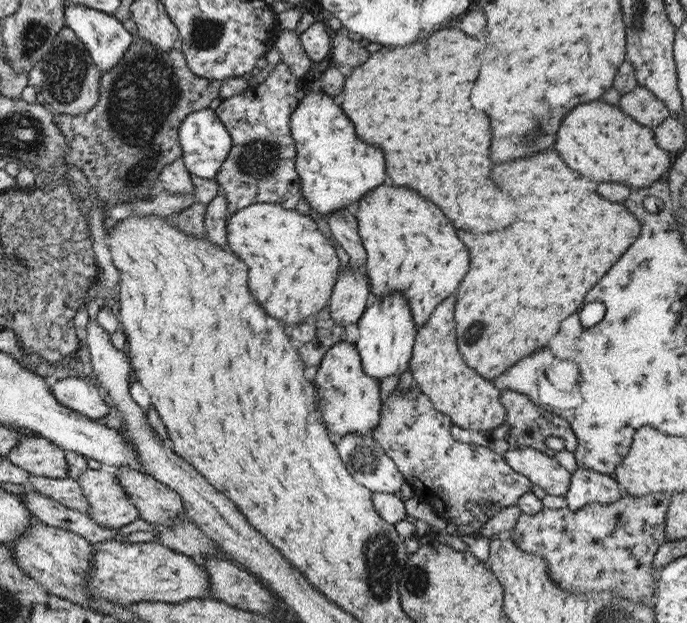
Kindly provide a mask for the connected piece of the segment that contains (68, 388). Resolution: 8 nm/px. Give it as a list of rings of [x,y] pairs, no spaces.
[[[78,377],[57,380],[51,386],[51,394],[61,406],[71,408],[91,420],[98,420],[111,411],[111,406],[103,400],[96,385],[85,383]]]

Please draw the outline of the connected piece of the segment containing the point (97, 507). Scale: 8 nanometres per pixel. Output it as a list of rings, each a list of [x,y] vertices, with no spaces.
[[[88,469],[76,480],[88,505],[86,514],[97,526],[118,529],[139,518],[111,469]]]

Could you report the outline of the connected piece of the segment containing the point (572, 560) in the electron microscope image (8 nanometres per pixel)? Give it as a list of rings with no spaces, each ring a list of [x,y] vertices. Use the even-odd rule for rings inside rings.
[[[665,492],[639,497],[623,494],[614,502],[590,503],[576,512],[564,507],[558,510],[542,509],[534,516],[521,513],[511,530],[510,538],[523,552],[541,556],[547,562],[545,572],[548,578],[563,592],[617,592],[619,598],[648,604],[654,598],[657,579],[657,570],[651,568],[651,561],[665,540],[665,514],[670,496]]]

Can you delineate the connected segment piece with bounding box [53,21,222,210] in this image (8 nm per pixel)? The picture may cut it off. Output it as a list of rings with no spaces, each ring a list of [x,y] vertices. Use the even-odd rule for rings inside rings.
[[[130,21],[126,24],[132,35],[131,44],[123,53],[117,66],[109,72],[101,73],[98,80],[98,100],[85,114],[54,114],[53,123],[61,131],[65,145],[69,147],[65,161],[73,164],[87,179],[87,186],[92,197],[104,209],[115,206],[115,202],[132,202],[147,198],[161,168],[171,164],[182,155],[178,140],[178,128],[189,112],[207,108],[209,103],[218,98],[222,80],[201,78],[187,68],[187,62],[180,50],[174,48],[169,52],[159,52],[149,46],[145,40],[136,36]]]

